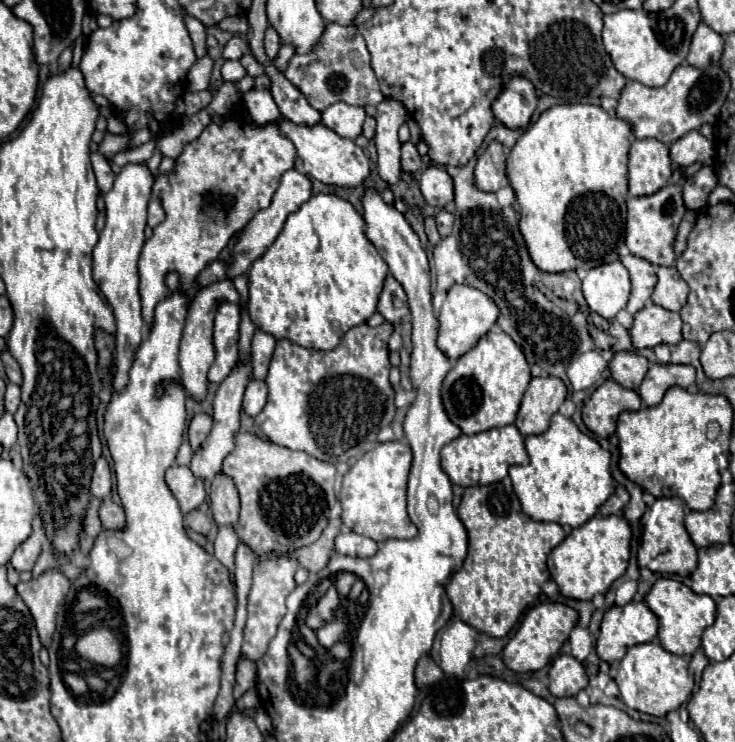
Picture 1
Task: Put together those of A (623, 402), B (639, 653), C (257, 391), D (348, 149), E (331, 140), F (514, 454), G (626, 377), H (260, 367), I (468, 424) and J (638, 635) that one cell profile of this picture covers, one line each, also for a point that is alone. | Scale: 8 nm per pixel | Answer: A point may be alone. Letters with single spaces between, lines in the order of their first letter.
A
B
C
D E
F
G
H
I
J

